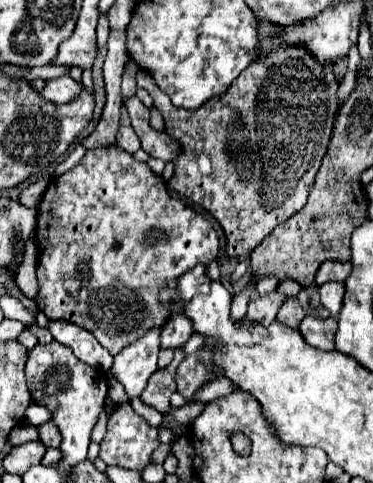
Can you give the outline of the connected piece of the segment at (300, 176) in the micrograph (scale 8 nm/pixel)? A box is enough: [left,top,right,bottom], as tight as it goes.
[140,23,338,257]

